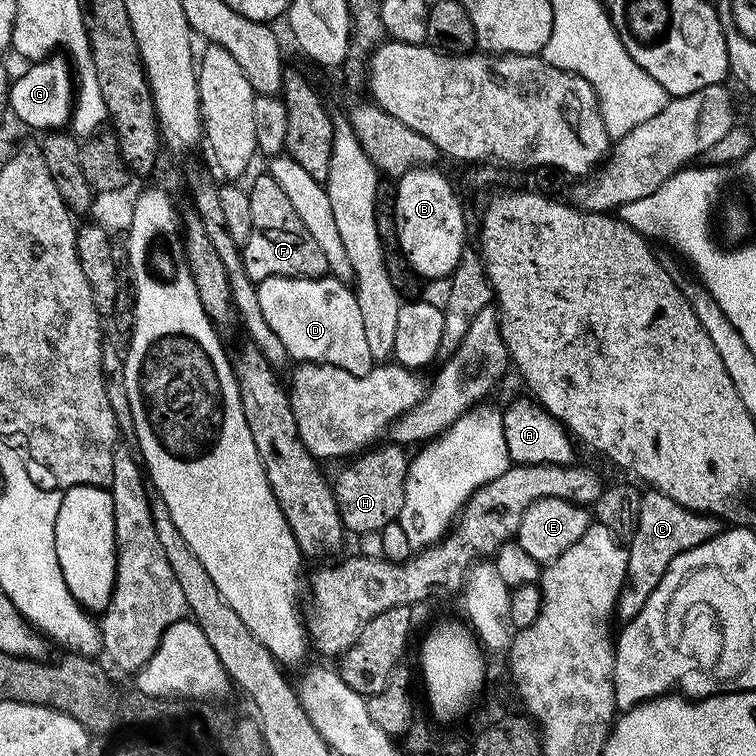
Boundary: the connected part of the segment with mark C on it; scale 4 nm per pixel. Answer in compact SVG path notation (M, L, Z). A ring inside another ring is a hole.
M656 489L645 491L641 495L636 532L628 542L627 578L616 603L617 619L620 618L624 624L634 619L662 580L670 562L678 554L697 548L702 542L716 536L723 528L723 523L717 517L692 512Z

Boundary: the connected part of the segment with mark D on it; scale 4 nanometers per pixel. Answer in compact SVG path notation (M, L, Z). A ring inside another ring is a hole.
M331 274L318 276L314 280L306 278L298 278L297 276L271 276L256 284L259 305L262 308L262 314L265 315L266 322L273 328L275 334L286 346L289 357L296 362L315 362L317 364L333 364L342 370L350 370L350 374L358 374L365 376L370 367L370 357L368 355L368 347L366 346L366 330L362 326L362 310L358 310L358 302L356 301L356 293L347 283L336 280Z

